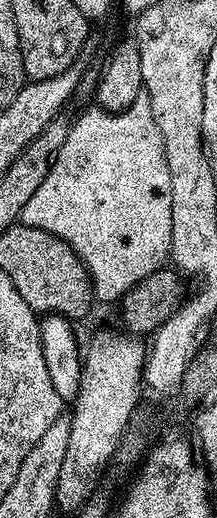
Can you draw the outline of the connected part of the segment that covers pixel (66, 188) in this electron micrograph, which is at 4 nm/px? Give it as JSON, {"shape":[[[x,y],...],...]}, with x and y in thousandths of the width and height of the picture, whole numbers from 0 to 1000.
{"shape":[[[650,174],[636,189],[618,189],[618,197],[571,216],[484,216],[456,205],[424,205],[410,216],[387,216],[369,226],[346,226],[332,232],[332,249],[304,259],[304,274],[286,274],[286,290],[267,290],[267,297],[240,307],[240,319],[212,336],[212,344],[194,344],[194,359],[175,359],[175,367],[157,367],[157,382],[138,382],[138,390],[120,390],[88,431],[175,444],[212,444],[235,456],[258,456],[272,463],[295,465],[346,486],[350,496],[406,521],[406,533],[424,539],[424,568],[447,581],[548,581],[553,573],[576,571],[622,548],[654,544],[691,529],[733,525],[779,508],[793,485],[783,320],[765,320],[747,259],[728,259],[728,243],[710,236],[710,220],[691,212],[691,189],[664,176]]]}

